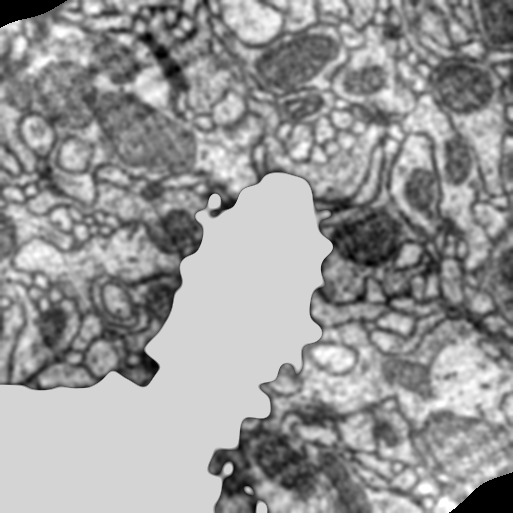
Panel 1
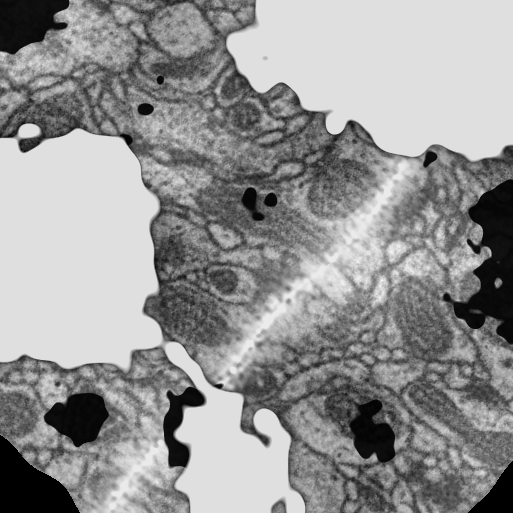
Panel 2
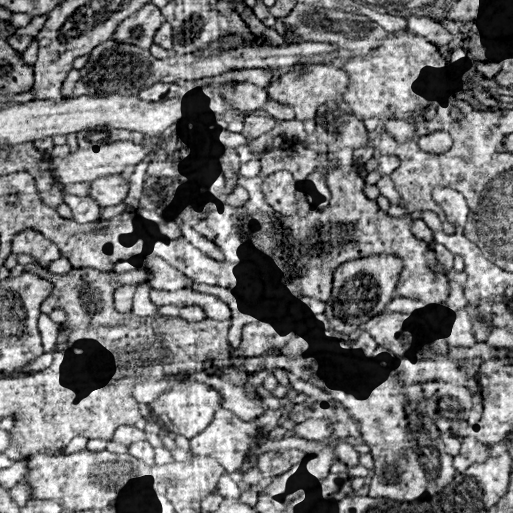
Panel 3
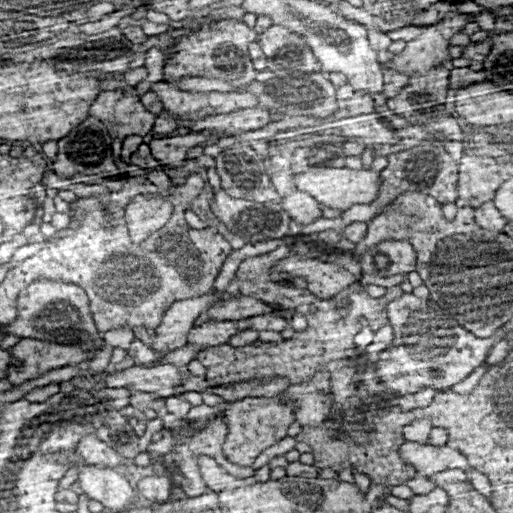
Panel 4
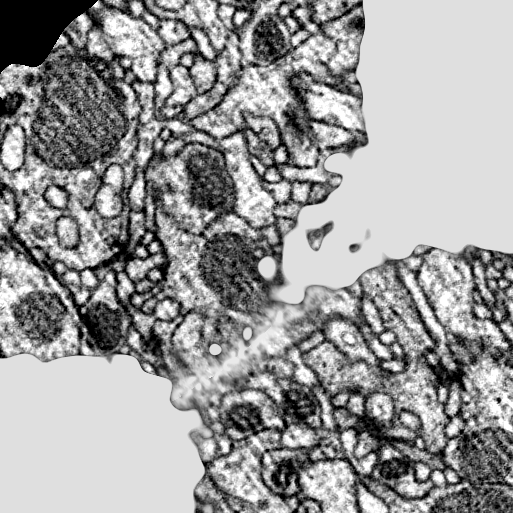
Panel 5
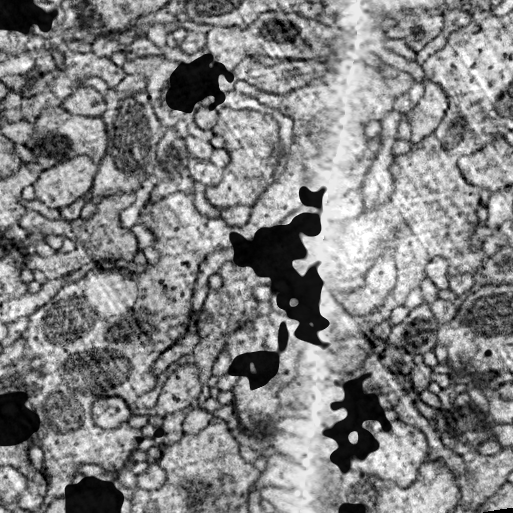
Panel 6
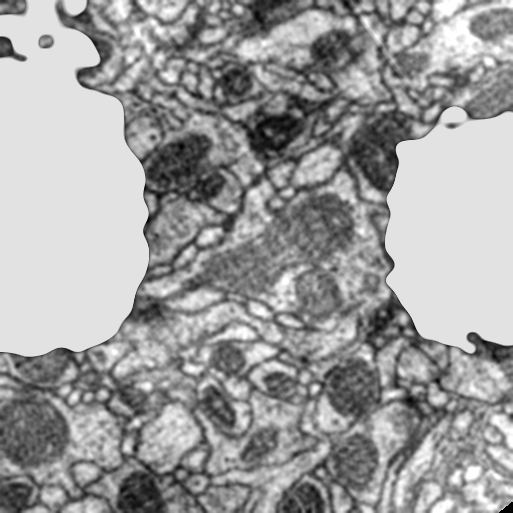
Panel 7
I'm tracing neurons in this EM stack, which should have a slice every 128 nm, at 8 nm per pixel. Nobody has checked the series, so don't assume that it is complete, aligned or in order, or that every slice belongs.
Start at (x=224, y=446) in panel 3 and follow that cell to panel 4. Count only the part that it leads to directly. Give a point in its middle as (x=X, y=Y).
(x=180, y=465)

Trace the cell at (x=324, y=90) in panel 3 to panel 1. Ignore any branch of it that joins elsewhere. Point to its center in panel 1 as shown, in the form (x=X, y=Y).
(x=494, y=221)

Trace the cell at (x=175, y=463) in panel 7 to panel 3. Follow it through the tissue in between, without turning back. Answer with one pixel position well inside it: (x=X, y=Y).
(x=84, y=166)

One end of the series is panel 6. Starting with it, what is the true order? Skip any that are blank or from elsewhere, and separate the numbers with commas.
6, 1, 2, 7, 5, 4, 3

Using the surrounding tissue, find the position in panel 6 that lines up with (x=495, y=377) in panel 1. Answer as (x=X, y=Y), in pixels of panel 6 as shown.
(x=497, y=37)

